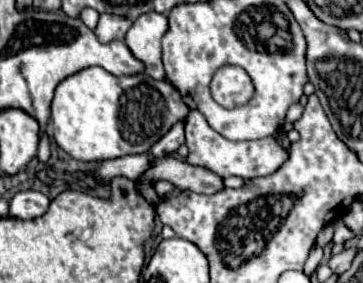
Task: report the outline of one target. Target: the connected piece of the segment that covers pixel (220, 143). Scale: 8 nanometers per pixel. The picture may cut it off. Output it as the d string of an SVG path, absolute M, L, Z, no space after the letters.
M191 110L189 116L185 118L185 144L189 148L187 162L193 166L207 168L221 178L225 176L239 176L243 180L251 180L257 176L267 176L275 172L285 160L287 160L287 150L283 150L273 136L261 138L261 140L247 140L247 142L233 142L217 134L205 120L205 116L199 110Z

